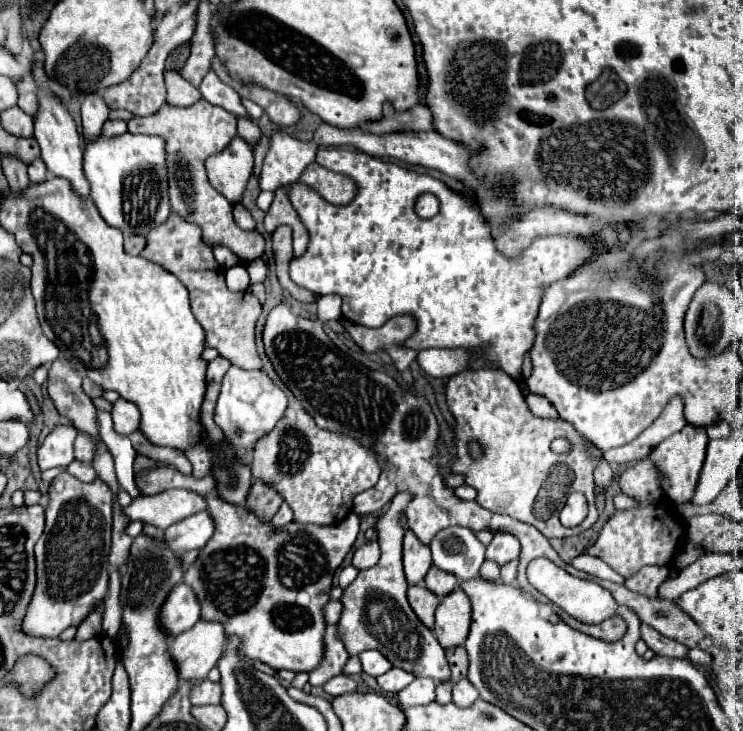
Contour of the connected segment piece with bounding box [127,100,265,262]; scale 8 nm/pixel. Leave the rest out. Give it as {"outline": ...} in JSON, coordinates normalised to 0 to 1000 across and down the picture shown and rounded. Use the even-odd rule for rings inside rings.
{"outline":[[[268,137],[257,145],[233,145],[219,142],[206,159],[176,161],[171,167],[174,183],[209,183],[222,192],[225,213],[225,238],[227,238],[227,265],[230,265],[230,290],[244,295],[252,304],[260,304],[271,312],[273,328],[279,337],[306,337],[327,358],[349,353],[357,342],[357,328],[349,317],[327,317],[314,301],[311,279],[281,252],[276,219],[284,211],[300,208],[311,192],[319,186],[319,161],[300,148],[292,148],[276,137]]]}

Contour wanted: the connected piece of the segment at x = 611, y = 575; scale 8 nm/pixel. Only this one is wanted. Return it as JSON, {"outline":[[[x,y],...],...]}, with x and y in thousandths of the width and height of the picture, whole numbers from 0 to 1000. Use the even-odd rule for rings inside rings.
{"outline":[[[777,761],[769,766],[769,772],[777,777],[777,780],[785,780],[795,788],[803,788],[803,791],[812,791],[812,793],[822,793],[822,796],[830,796],[830,799],[841,799],[841,791],[833,788],[825,777],[820,777],[812,766],[801,763],[801,761]]]}

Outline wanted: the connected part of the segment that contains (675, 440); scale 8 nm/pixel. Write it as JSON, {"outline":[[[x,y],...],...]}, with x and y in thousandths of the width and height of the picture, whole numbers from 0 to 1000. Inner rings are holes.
{"outline":[[[925,580],[917,591],[900,596],[898,602],[892,602],[876,621],[876,632],[887,646],[890,654],[890,673],[902,683],[907,689],[915,689],[915,683],[929,683],[934,674],[935,665],[941,657],[941,646],[946,640],[946,629],[949,629],[949,613],[952,613],[952,594],[949,585],[943,583],[933,583]]]}

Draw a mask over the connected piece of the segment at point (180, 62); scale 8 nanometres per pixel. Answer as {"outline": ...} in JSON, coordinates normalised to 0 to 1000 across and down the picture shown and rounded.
{"outline":[[[254,55],[254,57],[249,57],[249,60],[246,60],[246,66],[244,66],[241,71],[233,71],[236,90],[233,90],[230,96],[233,96],[233,98],[244,98],[244,93],[249,90],[249,85],[252,85],[252,79],[254,79],[254,74],[257,74],[257,55]]]}

